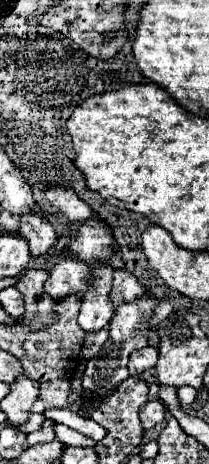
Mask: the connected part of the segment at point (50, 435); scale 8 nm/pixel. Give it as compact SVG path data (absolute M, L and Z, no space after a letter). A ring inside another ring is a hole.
M45 420L45 422L41 424L41 428L39 428L39 430L35 430L35 432L31 432L31 434L27 434L27 442L29 442L31 446L35 446L35 444L39 444L39 442L51 442L51 440L55 438L53 426L55 426L55 422Z

